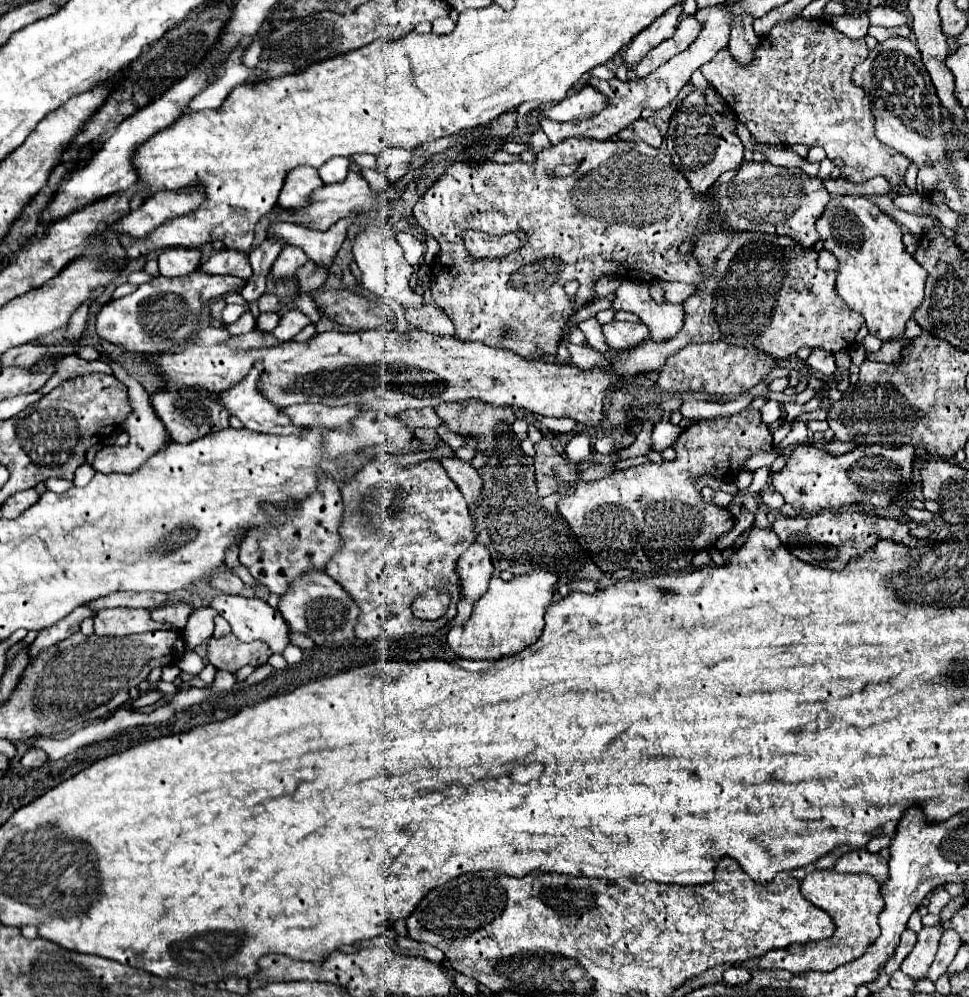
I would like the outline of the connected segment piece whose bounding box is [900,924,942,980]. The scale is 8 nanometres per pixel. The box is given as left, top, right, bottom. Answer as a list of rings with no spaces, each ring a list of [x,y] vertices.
[[[942,924],[922,926],[922,930],[918,932],[918,942],[916,942],[914,950],[904,958],[900,970],[904,974],[916,978],[916,980],[924,978],[926,976],[926,970],[934,962],[940,936],[942,936]]]

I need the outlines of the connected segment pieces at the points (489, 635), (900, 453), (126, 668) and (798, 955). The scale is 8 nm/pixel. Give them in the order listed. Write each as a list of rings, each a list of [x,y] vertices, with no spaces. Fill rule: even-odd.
[[[530,570],[510,582],[494,576],[488,592],[474,604],[472,616],[466,624],[450,628],[446,644],[456,658],[466,660],[494,660],[500,656],[516,654],[536,642],[544,628],[544,612],[552,600],[556,576],[546,570]]]
[[[804,444],[798,446],[796,452],[792,452],[780,472],[772,474],[772,486],[798,512],[848,508],[852,504],[888,508],[896,500],[896,496],[908,490],[908,486],[912,484],[912,464],[912,446],[886,448],[880,444],[870,444],[858,446],[844,456],[830,456],[822,448]]]
[[[156,630],[126,638],[98,638],[78,632],[40,652],[4,704],[6,714],[10,714],[14,706],[22,706],[22,710],[42,710],[42,714],[46,714],[46,730],[35,728],[35,735],[52,736],[66,730],[68,735],[48,738],[68,738],[90,720],[114,714],[130,700],[128,690],[144,682],[152,668],[172,666],[184,652],[186,642],[180,630]]]
[[[812,868],[806,878],[800,882],[802,894],[818,908],[826,910],[834,924],[836,932],[832,938],[810,942],[810,944],[794,944],[786,950],[772,950],[764,954],[762,958],[754,962],[744,962],[742,966],[748,970],[760,968],[760,970],[776,970],[784,968],[790,972],[806,972],[806,970],[820,970],[820,972],[832,972],[834,968],[860,958],[866,948],[880,936],[878,916],[884,908],[884,900],[880,894],[880,884],[868,876],[868,874],[840,874],[834,870],[818,870]]]

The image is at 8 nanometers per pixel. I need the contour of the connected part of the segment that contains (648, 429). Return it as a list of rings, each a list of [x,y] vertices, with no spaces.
[[[649,421],[642,422],[641,432],[636,436],[636,441],[627,448],[616,453],[619,458],[634,458],[640,455],[647,455],[651,451],[650,438],[653,426]]]

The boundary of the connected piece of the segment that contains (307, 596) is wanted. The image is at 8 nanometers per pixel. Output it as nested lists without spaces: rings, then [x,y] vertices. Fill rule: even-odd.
[[[326,572],[308,574],[308,576],[298,578],[298,582],[294,582],[292,586],[292,592],[280,598],[278,612],[286,620],[290,632],[306,634],[318,646],[340,644],[344,640],[350,640],[350,642],[356,640],[354,626],[358,624],[360,608],[350,598],[350,594],[342,586],[338,586],[338,582],[334,582],[334,578],[330,578]]]

